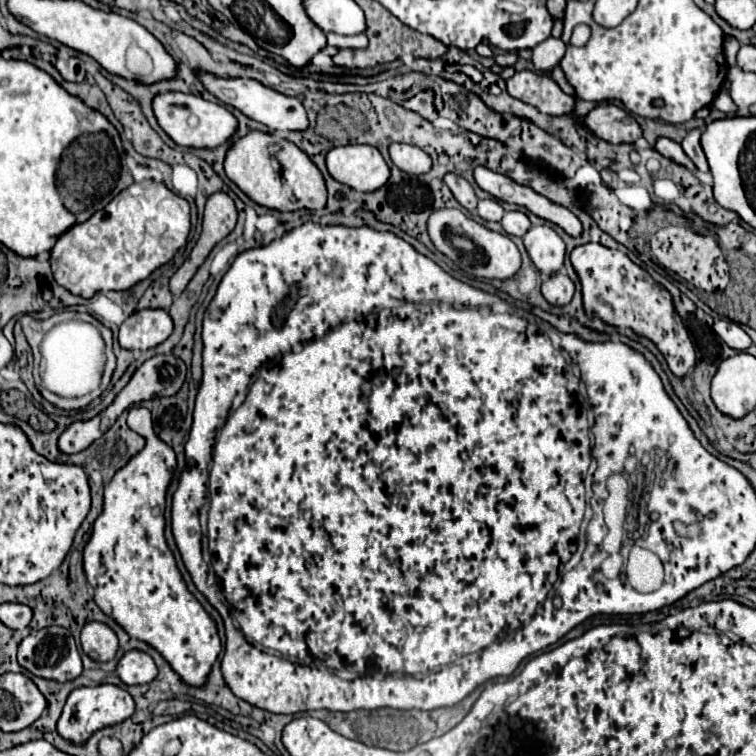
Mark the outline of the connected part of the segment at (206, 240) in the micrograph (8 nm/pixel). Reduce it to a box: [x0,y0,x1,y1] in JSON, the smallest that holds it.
[169,192,237,296]

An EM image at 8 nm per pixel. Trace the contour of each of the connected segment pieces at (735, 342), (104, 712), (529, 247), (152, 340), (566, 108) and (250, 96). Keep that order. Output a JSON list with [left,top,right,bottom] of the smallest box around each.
[[713,320,753,352],[57,684,135,744],[523,226,565,278],[119,310,173,350],[507,70,575,116],[203,74,309,132]]

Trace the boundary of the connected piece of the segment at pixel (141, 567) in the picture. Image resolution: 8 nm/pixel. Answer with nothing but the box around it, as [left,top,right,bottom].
[83,408,221,688]

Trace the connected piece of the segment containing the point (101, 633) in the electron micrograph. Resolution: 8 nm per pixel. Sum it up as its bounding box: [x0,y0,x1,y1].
[81,622,117,662]

